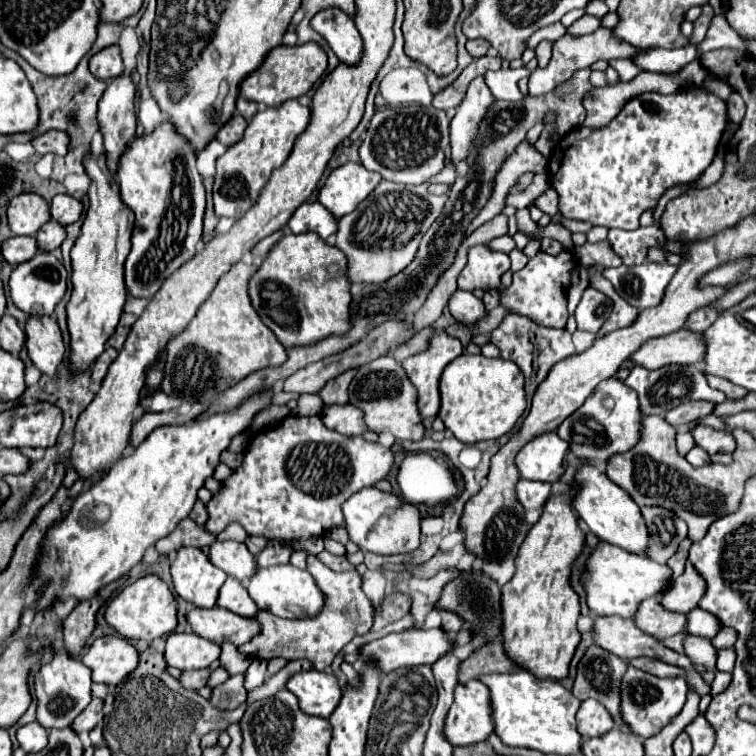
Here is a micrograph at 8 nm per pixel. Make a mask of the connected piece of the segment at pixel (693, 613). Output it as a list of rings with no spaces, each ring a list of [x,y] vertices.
[[[694,608],[686,612],[686,632],[694,636],[704,636],[710,640],[718,634],[718,630],[720,628],[716,628],[716,618],[712,618],[712,614],[708,614],[706,610]]]

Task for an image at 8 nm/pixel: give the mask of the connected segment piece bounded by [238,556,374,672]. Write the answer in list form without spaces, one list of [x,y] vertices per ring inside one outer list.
[[[316,556],[306,558],[306,570],[316,580],[316,586],[324,594],[324,606],[316,616],[302,618],[302,620],[284,620],[274,614],[260,610],[256,620],[260,624],[260,632],[246,644],[238,646],[238,652],[246,656],[258,656],[264,660],[270,658],[284,658],[284,660],[298,660],[308,658],[314,662],[314,668],[324,672],[330,668],[334,660],[334,652],[340,652],[358,634],[370,632],[374,624],[374,606],[362,590],[362,576],[354,572],[332,572],[326,568]]]

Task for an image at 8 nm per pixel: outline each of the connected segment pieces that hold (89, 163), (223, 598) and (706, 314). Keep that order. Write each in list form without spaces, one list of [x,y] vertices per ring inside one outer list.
[[[88,154],[84,158],[84,168],[92,178],[92,186],[88,190],[90,206],[86,210],[86,218],[82,222],[80,236],[72,246],[72,296],[66,304],[68,314],[68,332],[70,332],[70,370],[86,372],[96,358],[104,352],[106,340],[114,334],[122,308],[126,302],[124,290],[124,260],[130,252],[130,236],[132,236],[132,212],[122,206],[120,190],[112,174],[108,174],[108,166],[104,166],[104,154],[94,158]]]
[[[228,578],[224,582],[224,586],[220,588],[216,604],[220,608],[226,608],[226,610],[230,610],[238,616],[244,616],[244,618],[252,618],[258,612],[258,606],[252,602],[252,598],[244,590],[244,586],[234,578]]]
[[[700,308],[688,316],[684,328],[692,330],[692,332],[704,332],[716,320],[716,314],[720,314],[720,312],[714,308]]]

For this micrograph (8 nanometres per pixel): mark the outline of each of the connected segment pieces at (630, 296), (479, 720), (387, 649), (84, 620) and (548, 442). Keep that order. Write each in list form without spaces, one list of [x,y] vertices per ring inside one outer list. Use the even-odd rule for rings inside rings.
[[[644,262],[640,266],[618,266],[618,268],[606,268],[604,278],[608,278],[614,286],[614,290],[634,308],[644,310],[658,306],[664,288],[668,286],[672,274],[676,272],[676,266],[670,264],[652,264]]]
[[[470,680],[456,686],[442,734],[452,746],[472,746],[484,742],[492,734],[488,688],[484,688],[482,682]]]
[[[412,628],[404,630],[400,634],[386,634],[384,638],[378,638],[370,644],[366,644],[360,652],[362,658],[376,660],[382,672],[392,672],[396,668],[404,666],[422,666],[422,664],[434,664],[438,658],[448,654],[452,650],[454,642],[452,638],[442,630],[442,628],[432,628],[432,630],[422,630],[422,628]]]
[[[96,594],[90,600],[80,600],[70,616],[64,620],[64,644],[70,656],[78,656],[86,644],[86,640],[94,632],[96,612],[102,606],[102,596]]]
[[[556,432],[540,434],[516,454],[516,466],[522,478],[554,484],[568,468],[568,444]]]

